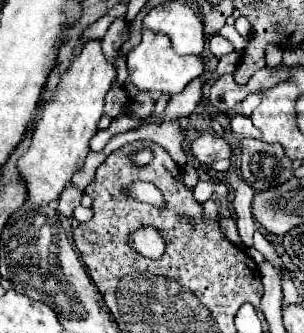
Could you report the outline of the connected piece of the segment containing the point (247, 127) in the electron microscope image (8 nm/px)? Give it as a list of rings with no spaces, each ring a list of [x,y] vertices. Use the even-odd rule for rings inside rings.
[[[233,115],[231,129],[241,137],[253,137],[253,139],[261,137],[261,131],[251,123],[251,117],[245,117],[245,115]]]

